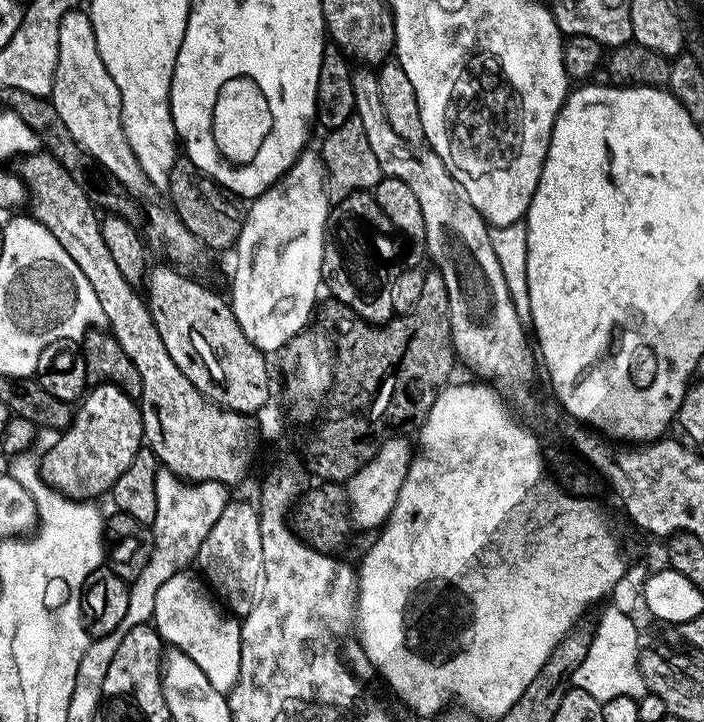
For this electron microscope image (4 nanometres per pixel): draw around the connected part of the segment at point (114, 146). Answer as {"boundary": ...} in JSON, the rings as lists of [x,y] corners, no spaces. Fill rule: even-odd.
{"boundary":[[[73,10],[58,26],[58,66],[54,70],[54,86],[50,97],[63,125],[70,130],[74,142],[93,159],[113,181],[136,198],[150,192],[150,185],[122,126],[122,94],[114,86],[114,78],[106,70],[98,54],[94,28],[87,11]]]}

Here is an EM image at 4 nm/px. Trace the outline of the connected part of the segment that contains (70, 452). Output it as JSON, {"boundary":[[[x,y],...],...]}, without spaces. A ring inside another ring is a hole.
{"boundary":[[[97,383],[87,389],[75,409],[72,424],[57,440],[60,441],[39,461],[44,483],[63,496],[91,501],[96,498],[92,496],[103,492],[105,495],[126,474],[126,466],[134,462],[134,454],[138,454],[144,440],[140,405],[118,386]]]}

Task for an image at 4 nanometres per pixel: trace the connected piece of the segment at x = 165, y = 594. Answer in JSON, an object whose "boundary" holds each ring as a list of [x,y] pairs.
{"boundary":[[[185,570],[174,574],[174,578],[169,578],[158,590],[158,594],[154,594],[154,614],[151,623],[165,645],[185,652],[194,662],[194,666],[198,666],[202,670],[202,674],[206,674],[206,678],[210,678],[210,686],[214,686],[214,690],[227,694],[238,682],[240,620],[225,611],[220,601],[216,599],[199,575],[191,576],[190,573],[191,571]]]}

